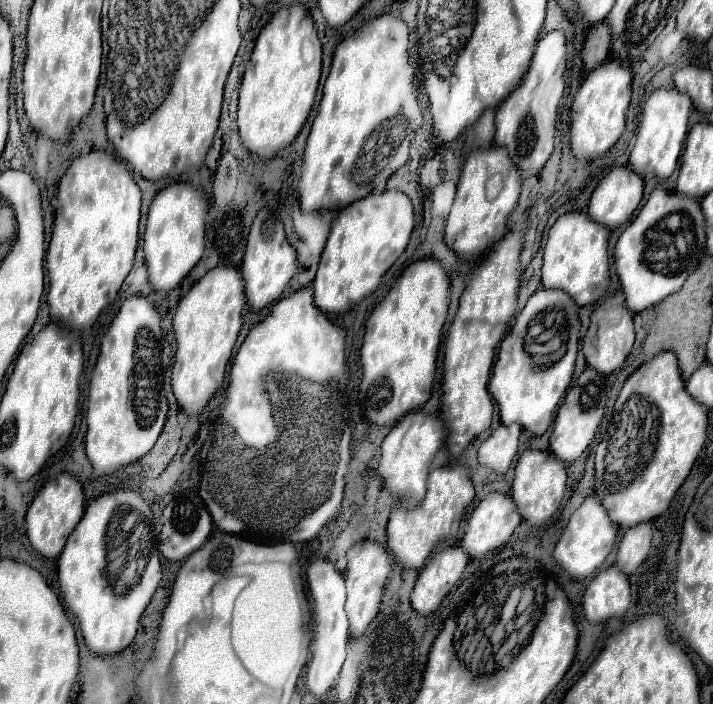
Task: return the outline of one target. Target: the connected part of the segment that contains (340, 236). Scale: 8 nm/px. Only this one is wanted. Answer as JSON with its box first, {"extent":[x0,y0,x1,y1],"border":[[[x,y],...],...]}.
{"extent":[313,191,413,313],"border":[[[401,191],[373,193],[341,209],[331,225],[331,233],[313,281],[315,305],[325,313],[343,313],[373,293],[383,273],[405,251],[413,227],[413,203]]]}

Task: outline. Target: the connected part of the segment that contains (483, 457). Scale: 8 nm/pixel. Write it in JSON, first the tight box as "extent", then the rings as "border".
{"extent":[479,423,521,473],"border":[[[517,423],[495,427],[479,447],[479,461],[497,473],[505,473],[517,455],[519,435],[521,427]]]}

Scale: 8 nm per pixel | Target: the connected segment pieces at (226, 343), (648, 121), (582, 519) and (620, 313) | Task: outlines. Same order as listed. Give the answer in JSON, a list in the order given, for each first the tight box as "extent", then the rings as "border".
[{"extent":[171,265,245,415],"border":[[[219,265],[207,271],[179,301],[173,315],[177,353],[173,363],[171,387],[187,415],[199,415],[213,393],[225,381],[225,369],[241,329],[241,311],[245,307],[245,283],[239,267]]]},{"extent":[629,89,693,177],"border":[[[655,89],[651,97],[645,103],[643,115],[641,115],[641,125],[637,131],[637,141],[631,151],[629,167],[637,171],[639,175],[647,177],[647,173],[655,177],[671,177],[679,163],[679,155],[687,137],[687,127],[689,127],[689,115],[691,115],[693,103],[687,95],[679,93],[677,89]]]},{"extent":[553,497,617,579],"border":[[[587,497],[581,503],[581,507],[577,511],[573,511],[567,527],[563,529],[563,535],[557,541],[555,551],[553,551],[553,559],[571,577],[583,579],[583,577],[593,575],[603,565],[603,561],[607,559],[607,555],[611,553],[611,549],[615,545],[615,539],[617,539],[617,525],[609,521],[601,499],[599,497]]]},{"extent":[583,291,635,375],"border":[[[617,291],[615,295],[607,297],[593,313],[591,313],[591,323],[583,339],[583,353],[587,359],[587,365],[597,369],[601,375],[609,375],[615,369],[619,369],[627,355],[631,353],[635,341],[635,329],[633,329],[633,313],[625,305],[625,295]]]}]

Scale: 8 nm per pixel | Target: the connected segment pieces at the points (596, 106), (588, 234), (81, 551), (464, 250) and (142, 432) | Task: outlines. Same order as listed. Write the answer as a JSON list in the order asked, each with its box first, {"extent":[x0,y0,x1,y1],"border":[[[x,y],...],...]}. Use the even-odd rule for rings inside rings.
[{"extent":[571,59,633,159],"border":[[[615,59],[605,61],[587,75],[571,107],[571,151],[577,159],[597,159],[621,137],[631,99],[631,81],[633,71]]]},{"extent":[541,213,609,307],"border":[[[565,213],[549,229],[549,237],[543,249],[541,283],[545,289],[561,289],[575,299],[579,307],[599,301],[609,287],[609,229],[593,221],[587,213]]]},{"extent":[57,489,161,653],"border":[[[117,489],[85,507],[85,515],[59,555],[57,571],[65,607],[77,619],[83,639],[93,653],[119,653],[137,633],[139,617],[161,583],[159,549],[153,529],[149,503],[137,491]],[[111,571],[141,571],[141,583],[135,583],[135,595],[125,595],[129,583],[123,581],[121,593],[117,593],[119,587],[115,581],[119,581],[119,573]]]},{"extent":[445,147,519,257],"border":[[[505,147],[475,149],[465,159],[457,183],[455,203],[445,225],[445,243],[461,257],[483,255],[495,239],[505,235],[507,215],[513,211],[519,195],[519,173]]]},{"extent":[85,297,167,475],"border":[[[129,297],[121,303],[119,313],[111,321],[107,333],[101,339],[101,351],[91,375],[89,403],[87,403],[87,435],[85,435],[85,453],[91,461],[97,475],[117,471],[123,465],[129,465],[141,459],[161,435],[167,411],[157,415],[157,423],[149,429],[141,429],[135,417],[135,411],[129,409],[129,375],[133,371],[133,353],[135,353],[135,335],[139,331],[161,331],[161,317],[151,307],[145,297]]]}]

